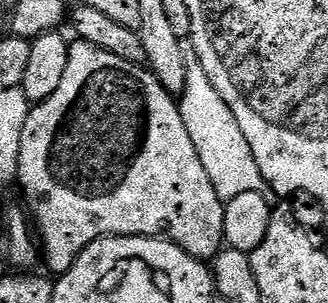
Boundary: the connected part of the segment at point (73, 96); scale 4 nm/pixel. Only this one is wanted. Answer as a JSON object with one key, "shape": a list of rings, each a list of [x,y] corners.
{"shape":[[[73,42],[68,49],[66,73],[55,93],[44,103],[35,104],[28,112],[28,120],[22,129],[22,141],[18,153],[18,184],[24,194],[23,206],[34,224],[38,236],[38,247],[42,252],[42,263],[53,276],[65,275],[72,268],[74,261],[94,241],[113,235],[144,235],[148,239],[169,239],[178,245],[190,257],[201,261],[211,261],[225,246],[224,242],[224,205],[225,200],[214,193],[214,185],[210,185],[210,177],[198,158],[198,149],[194,149],[194,141],[190,141],[190,133],[186,133],[186,121],[182,121],[177,100],[169,95],[167,89],[152,76],[151,71],[141,64],[131,63],[122,57],[114,57],[114,53],[106,53],[89,43]]]}

